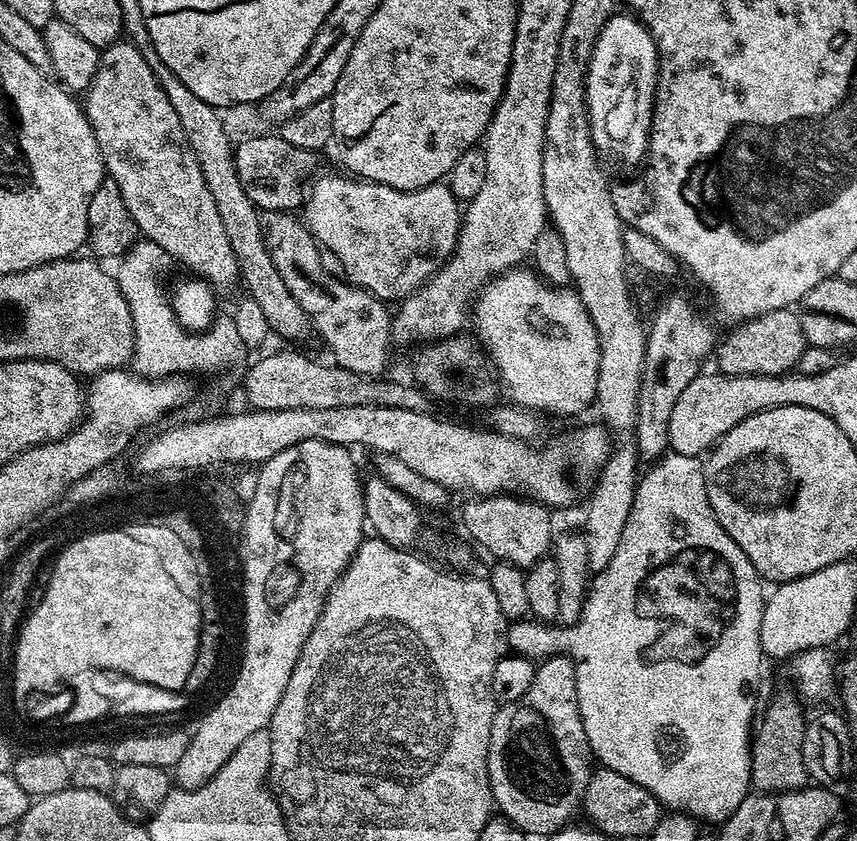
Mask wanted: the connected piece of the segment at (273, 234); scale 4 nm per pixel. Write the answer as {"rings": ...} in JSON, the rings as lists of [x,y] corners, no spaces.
{"rings":[[[292,214],[276,215],[280,216],[272,216],[269,220],[267,217],[266,220],[268,253],[278,268],[278,274],[282,274],[282,282],[286,282],[298,306],[302,306],[302,310],[308,313],[315,335],[320,335],[328,343],[332,360],[346,371],[379,377],[383,373],[380,371],[388,364],[388,351],[394,348],[393,313],[389,305],[339,275],[328,276],[324,269],[322,249],[303,219],[296,217],[295,220]]]}

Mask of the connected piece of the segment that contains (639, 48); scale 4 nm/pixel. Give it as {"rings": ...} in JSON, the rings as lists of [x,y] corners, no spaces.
{"rings":[[[627,15],[611,16],[596,39],[586,85],[588,125],[592,127],[592,141],[601,157],[609,156],[620,164],[643,165],[648,155],[648,139],[652,136],[652,118],[656,110],[660,54],[652,33],[635,15]]]}

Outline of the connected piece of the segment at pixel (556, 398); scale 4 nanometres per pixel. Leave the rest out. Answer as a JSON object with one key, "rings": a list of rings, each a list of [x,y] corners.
{"rings":[[[524,266],[509,268],[489,280],[479,293],[470,324],[476,327],[475,339],[486,349],[487,359],[494,365],[495,375],[496,372],[500,375],[513,405],[536,414],[553,412],[556,416],[572,416],[583,408],[585,411],[596,396],[600,374],[600,335],[596,333],[596,323],[579,292],[568,286],[553,286],[535,271],[527,272],[526,269]]]}

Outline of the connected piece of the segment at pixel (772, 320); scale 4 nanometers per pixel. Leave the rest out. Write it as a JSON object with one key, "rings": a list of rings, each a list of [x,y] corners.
{"rings":[[[779,308],[756,317],[755,320],[743,321],[728,337],[719,341],[714,352],[714,360],[725,376],[782,376],[791,373],[796,367],[798,358],[803,354],[806,341],[802,334],[799,315],[795,311]]]}

